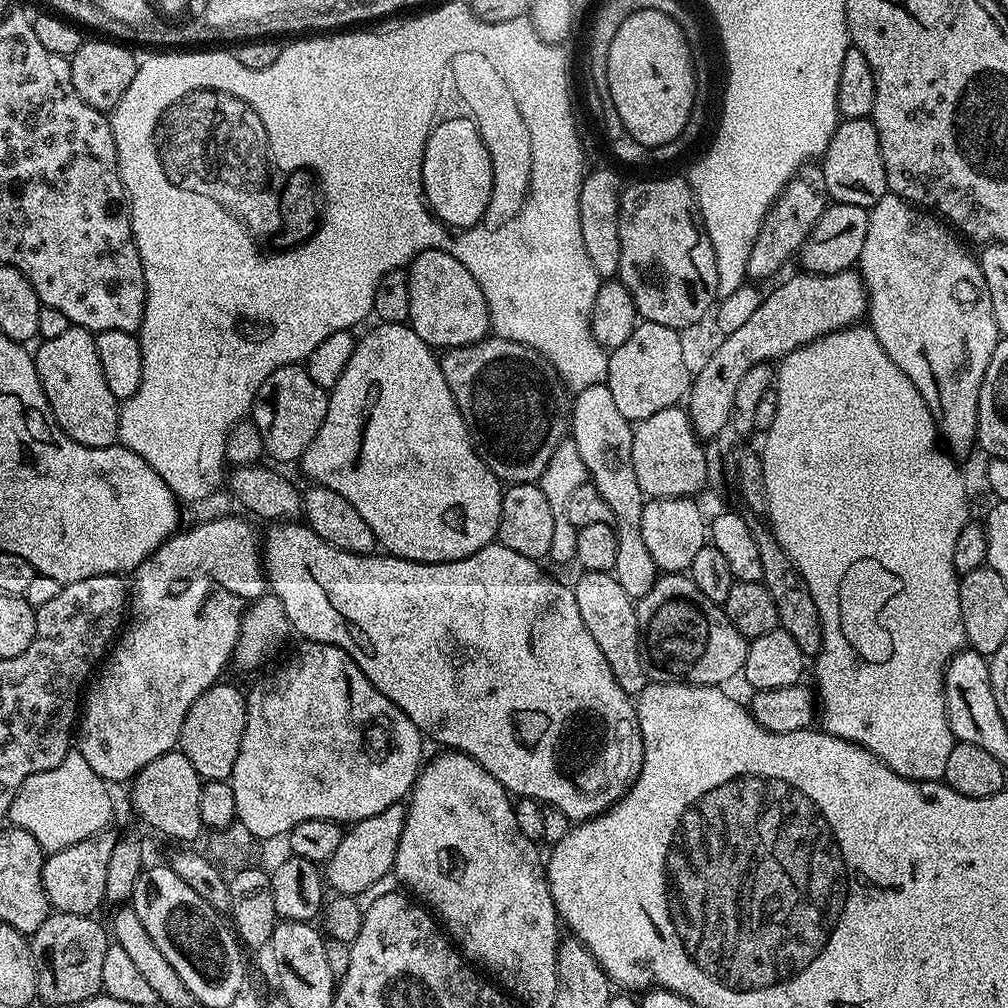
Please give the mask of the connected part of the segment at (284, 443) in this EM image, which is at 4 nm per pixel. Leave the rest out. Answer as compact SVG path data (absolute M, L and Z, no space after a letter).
M287 364L262 386L258 386L256 397L252 403L250 418L258 426L258 434L262 434L264 451L269 457L288 464L299 461L304 451L314 442L328 409L328 392L314 378L310 378L307 367L300 364Z

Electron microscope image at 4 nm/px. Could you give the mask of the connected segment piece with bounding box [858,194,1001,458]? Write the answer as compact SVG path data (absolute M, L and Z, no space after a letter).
M891 194L883 196L870 209L868 213L866 242L862 246L862 254L860 255L860 263L858 265L859 274L864 280L865 288L868 289L866 324L867 327L872 329L872 333L876 335L878 342L882 342L882 350L886 350L886 354L890 354L890 362L894 362L894 366L898 366L902 370L902 374L906 374L906 378L910 378L910 382L914 382L918 394L922 394L922 398L932 415L933 425L937 433L942 437L947 451L953 457L961 458L960 456L966 455L972 447L975 449L978 444L976 438L976 431L978 430L978 394L982 390L982 378L986 374L986 366L990 366L990 358L994 354L1001 335L996 328L994 310L990 302L990 290L986 286L986 278L980 269L979 259L975 255L971 256L959 244L961 241L939 219L933 218L931 215L928 215L929 217L923 216L923 214L928 215L921 211L919 207L909 204L907 200L903 200L902 197Z

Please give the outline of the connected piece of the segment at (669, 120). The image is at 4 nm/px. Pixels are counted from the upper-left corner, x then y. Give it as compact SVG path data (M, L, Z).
M656 9L638 10L618 26L614 42L608 51L608 95L610 107L618 110L624 123L623 131L629 132L646 150L662 147L678 138L691 116L695 104L696 72L693 68L694 51L688 44L678 22Z

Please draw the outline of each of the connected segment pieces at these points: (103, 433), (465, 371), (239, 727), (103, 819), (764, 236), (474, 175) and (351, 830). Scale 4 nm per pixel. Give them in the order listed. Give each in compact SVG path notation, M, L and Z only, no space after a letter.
M69 326L63 334L58 334L58 338L45 340L39 346L41 348L34 352L36 373L60 429L74 442L87 448L108 448L117 443L120 434L120 404L114 394L110 394L106 378L102 375L102 362L98 362L95 335L86 328Z
M495 334L470 346L447 349L439 361L446 386L450 386L450 394L454 394L454 402L472 435L472 443L487 459L490 471L505 485L539 481L558 446L565 443L572 422L573 397L552 363L533 348Z
M217 682L203 692L196 699L194 706L186 714L186 722L182 722L180 731L179 751L198 770L198 774L204 780L228 780L234 770L234 762L238 762L238 750L242 746L242 734L246 730L246 714L248 713L248 701L243 691L239 692L232 684Z
M69 750L66 758L58 762L58 766L30 774L30 778L22 782L8 811L7 823L13 828L21 828L34 834L38 846L43 848L45 853L66 850L66 846L74 846L74 842L82 842L91 836L98 836L111 825L108 823L112 820L112 796L108 793L108 788L109 785L102 777L94 774L94 769L86 763L86 758L82 758L79 750Z
M813 162L805 164L804 167L798 169L792 176L789 184L782 190L780 197L772 203L772 208L762 222L758 238L750 250L747 279L749 281L768 280L791 256L793 259L799 253L800 249L803 248L805 242L808 241L808 235L814 230L818 218L822 218L822 214L828 209L829 203L830 197L826 190L826 174L823 167L819 163Z
M468 116L439 121L428 136L423 154L423 188L428 207L447 227L463 230L475 227L489 211L493 168L489 152L476 123Z
M399 803L382 810L382 814L374 814L374 818L366 818L351 825L345 831L338 850L334 850L332 857L326 861L322 875L327 887L333 893L341 896L359 897L361 892L374 886L374 882L378 882L378 878L393 871L398 854L398 838L402 838L402 830L407 818L405 805Z

